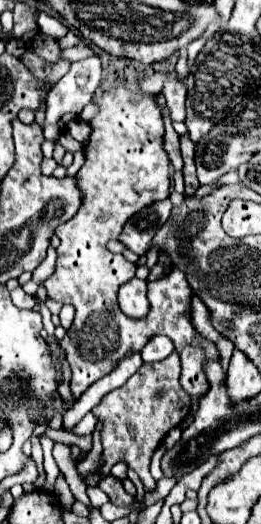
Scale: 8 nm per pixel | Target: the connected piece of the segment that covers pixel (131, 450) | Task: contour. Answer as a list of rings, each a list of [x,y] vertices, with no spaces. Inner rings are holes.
[[[171,353],[159,363],[143,363],[143,367],[123,387],[107,393],[101,399],[101,403],[93,409],[95,417],[103,421],[101,465],[99,473],[89,473],[87,477],[83,477],[83,483],[87,487],[97,485],[103,477],[107,477],[113,463],[125,459],[127,465],[141,477],[145,492],[155,489],[155,479],[149,473],[151,457],[161,445],[163,437],[169,433],[169,429],[177,427],[191,409],[189,395],[181,389],[180,375],[180,357],[177,353]]]

